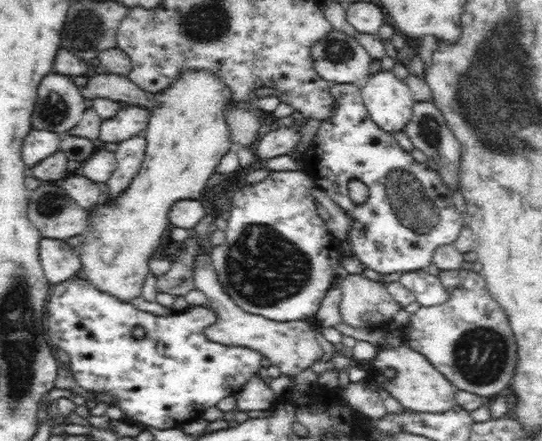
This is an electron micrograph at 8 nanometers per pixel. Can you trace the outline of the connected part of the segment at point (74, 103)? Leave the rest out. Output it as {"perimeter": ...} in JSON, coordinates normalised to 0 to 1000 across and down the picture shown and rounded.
{"perimeter":[[[89,168],[68,206],[70,229],[59,256],[59,293],[113,304],[146,279],[155,252],[157,220],[133,175]]]}

